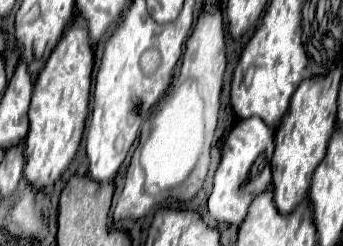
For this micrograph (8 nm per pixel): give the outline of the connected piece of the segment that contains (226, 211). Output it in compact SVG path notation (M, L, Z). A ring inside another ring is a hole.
M260 117L240 121L226 137L222 147L222 161L214 175L214 189L208 199L208 211L212 219L226 225L240 225L248 213L248 207L256 195L260 195L272 181L270 177L270 157L274 151L274 129L270 129ZM256 161L266 161L264 171L250 179L250 169Z

